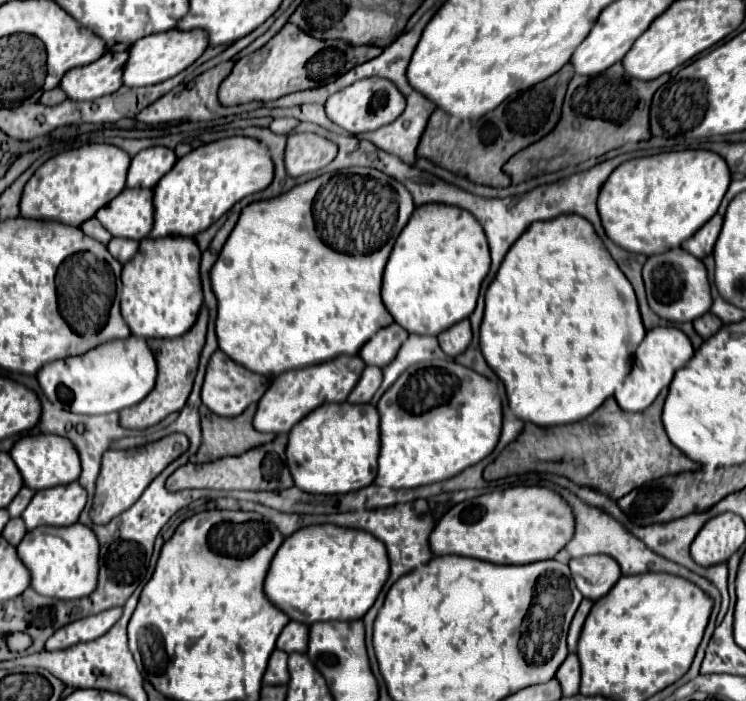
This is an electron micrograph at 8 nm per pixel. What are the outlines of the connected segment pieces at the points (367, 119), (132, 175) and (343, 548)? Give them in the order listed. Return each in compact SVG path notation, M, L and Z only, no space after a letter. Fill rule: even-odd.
M384 77L358 79L352 85L348 85L348 87L340 89L338 93L330 95L328 101L326 101L328 117L352 135L376 131L378 127L392 123L404 111L404 107L406 107L404 95L398 91L398 87L392 81L388 81Z
M168 147L142 149L130 165L126 187L148 187L152 189L160 177L164 177L176 163L176 155Z
M310 525L286 537L280 545L278 553L272 559L264 591L266 597L280 607L290 619L300 621L304 625L312 625L316 621L350 621L362 619L366 611L374 605L378 593L382 591L386 579L390 575L390 561L386 553L386 545L376 539L368 531L348 529L340 525Z

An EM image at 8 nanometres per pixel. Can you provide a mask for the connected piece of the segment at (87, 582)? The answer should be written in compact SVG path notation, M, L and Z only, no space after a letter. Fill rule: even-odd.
M82 523L70 527L40 527L24 535L16 547L20 559L32 575L32 587L38 593L56 599L80 599L96 589L98 581L98 539L94 531Z

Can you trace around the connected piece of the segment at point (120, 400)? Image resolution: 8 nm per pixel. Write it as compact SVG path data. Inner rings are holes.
M130 335L128 339L108 341L80 357L68 357L44 365L38 373L38 383L56 407L82 415L102 415L142 401L156 383L156 361L146 339Z

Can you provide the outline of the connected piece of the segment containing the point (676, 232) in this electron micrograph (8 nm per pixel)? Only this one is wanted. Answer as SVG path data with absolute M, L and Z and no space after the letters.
M686 149L622 163L604 183L598 209L608 237L634 253L656 255L680 247L710 217L716 215L720 201L730 185L730 169L714 151Z

